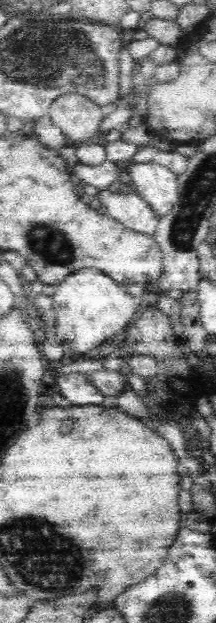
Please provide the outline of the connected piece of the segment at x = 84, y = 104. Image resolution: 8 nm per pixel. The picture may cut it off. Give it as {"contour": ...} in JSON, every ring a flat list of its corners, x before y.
{"contour":[[69,93,55,98,48,108,47,115,49,115,50,121,63,132,65,138,73,140,75,145,98,135,100,122,104,118,102,107,91,102,86,96,77,93]]}

